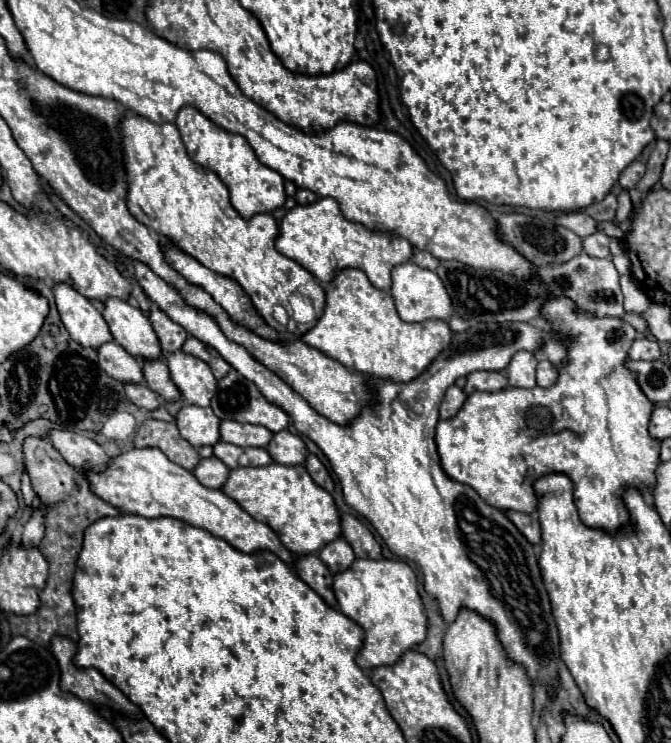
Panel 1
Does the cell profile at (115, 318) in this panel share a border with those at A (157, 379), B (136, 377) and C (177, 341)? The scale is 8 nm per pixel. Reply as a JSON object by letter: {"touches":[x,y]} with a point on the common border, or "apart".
{"A":{"touches":[152,361]},"B":{"touches":[126,351]},"C":{"touches":[155,333]}}

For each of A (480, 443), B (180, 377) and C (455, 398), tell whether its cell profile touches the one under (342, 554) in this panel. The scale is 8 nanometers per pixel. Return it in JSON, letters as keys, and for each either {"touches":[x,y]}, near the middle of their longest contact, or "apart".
{"A":"apart","B":"apart","C":"apart"}

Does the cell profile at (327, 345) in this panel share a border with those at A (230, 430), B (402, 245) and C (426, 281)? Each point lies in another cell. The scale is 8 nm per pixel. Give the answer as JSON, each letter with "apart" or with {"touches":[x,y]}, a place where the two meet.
{"A":"apart","B":{"touches":[364,274]},"C":{"touches":[410,322]}}

